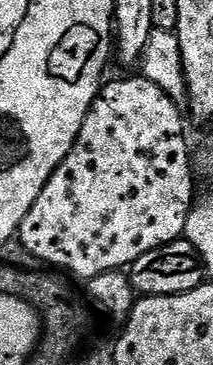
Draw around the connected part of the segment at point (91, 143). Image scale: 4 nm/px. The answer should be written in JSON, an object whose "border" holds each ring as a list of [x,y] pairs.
{"border":[[[136,75],[124,81],[110,81],[100,88],[69,155],[53,171],[41,195],[37,195],[37,203],[29,207],[29,215],[25,215],[17,234],[17,241],[29,256],[68,269],[82,279],[105,275],[114,269],[126,270],[141,255],[180,240],[197,201],[193,153],[190,148],[187,150],[183,121],[175,106],[178,104],[148,77]]]}

